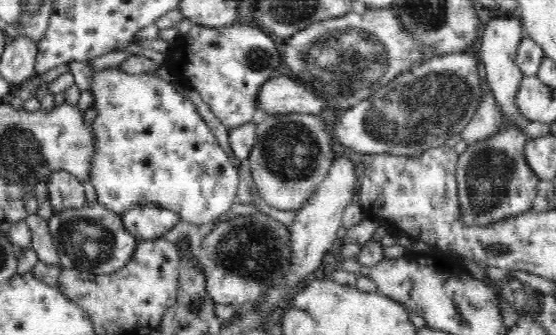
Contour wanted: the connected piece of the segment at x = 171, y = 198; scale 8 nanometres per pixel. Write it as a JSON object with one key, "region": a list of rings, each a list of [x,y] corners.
{"region":[[[122,65],[109,67],[90,79],[99,115],[95,117],[94,151],[90,157],[89,180],[97,201],[115,214],[127,213],[133,206],[155,205],[173,210],[195,225],[213,223],[236,202],[239,171],[213,131],[197,111],[193,100],[179,95],[170,81],[155,76],[125,72]]]}

